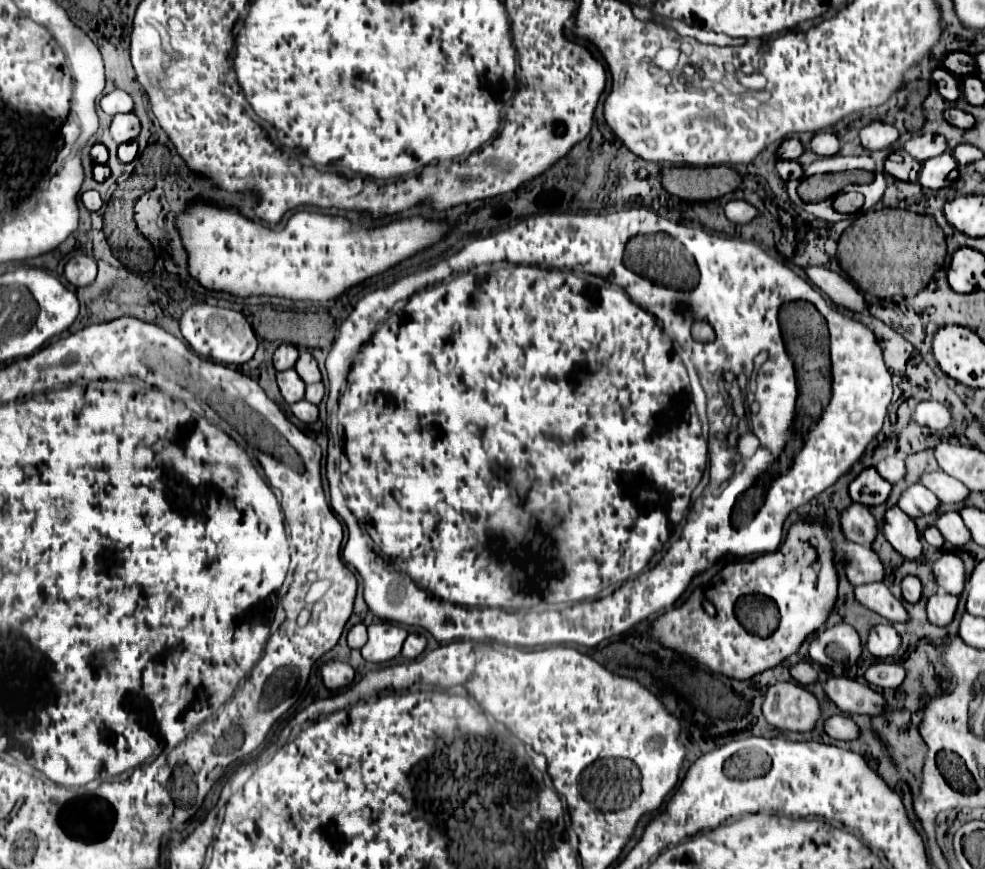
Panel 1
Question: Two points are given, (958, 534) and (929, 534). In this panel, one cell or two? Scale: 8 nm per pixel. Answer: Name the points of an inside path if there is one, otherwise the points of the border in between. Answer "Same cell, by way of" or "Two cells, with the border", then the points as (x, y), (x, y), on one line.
Two cells, with the border (934, 525), (941, 531), (942, 537), (945, 539), (946, 545)

